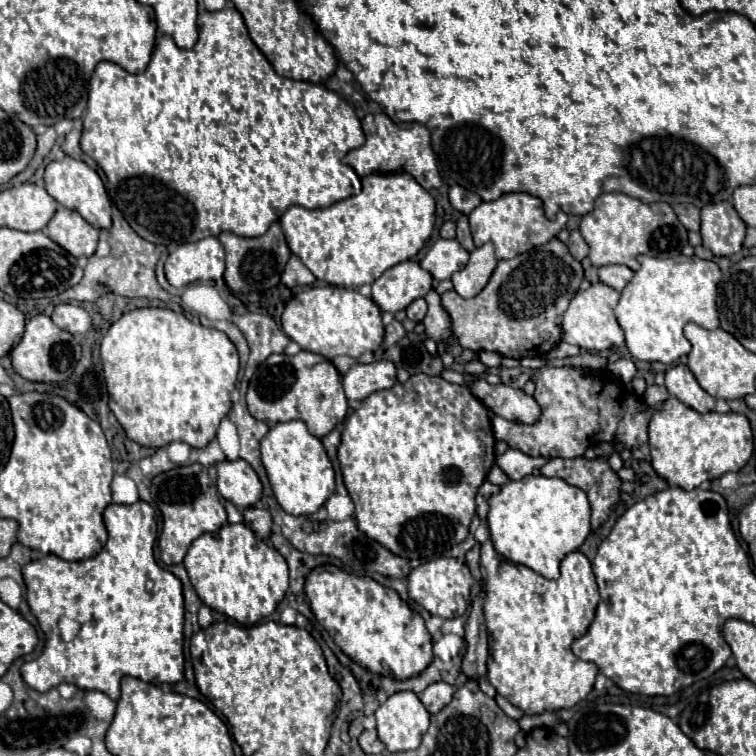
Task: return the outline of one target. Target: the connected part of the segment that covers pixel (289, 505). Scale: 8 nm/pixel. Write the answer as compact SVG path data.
M302 420L278 422L260 442L262 464L268 472L274 496L284 512L314 514L334 494L334 470L322 442L312 436Z

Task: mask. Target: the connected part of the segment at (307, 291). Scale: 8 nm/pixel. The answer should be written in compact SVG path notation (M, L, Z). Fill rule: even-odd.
M314 284L295 293L282 312L282 330L300 344L302 350L316 352L324 358L350 356L360 358L364 352L378 350L384 340L384 324L380 308L371 298L371 285L363 285L363 296L358 290Z

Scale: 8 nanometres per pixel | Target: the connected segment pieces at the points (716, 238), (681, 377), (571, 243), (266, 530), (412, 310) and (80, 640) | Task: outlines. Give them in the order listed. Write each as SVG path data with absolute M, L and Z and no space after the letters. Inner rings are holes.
M730 202L706 204L702 208L702 244L716 256L732 256L740 252L746 224Z
M676 364L666 370L666 388L672 396L682 400L686 406L698 410L698 412L710 412L714 410L716 400L700 388L694 374L688 370L686 364Z
M572 230L570 232L570 240L568 240L568 250L576 260L582 260L584 256L588 256L588 244L584 242L580 230Z
M248 506L242 510L244 514L244 524L250 526L258 538L266 540L272 532L272 516L268 514L268 510L260 508L260 506Z
M424 298L414 300L414 302L406 308L406 314L408 314L408 318L410 318L412 322L422 322L424 316L426 316L426 302L424 302Z
M140 500L140 502L136 502L136 504L130 504L130 506L126 506L126 504L110 504L110 506L108 506L108 508L106 508L106 510L104 510L104 522L106 522L106 528L108 528L108 542L106 542L106 546L104 546L104 548L102 548L102 550L100 550L100 552L98 552L98 554L96 554L96 556L92 556L92 558L88 558L88 560L78 560L78 562L68 562L68 560L62 560L62 558L58 558L58 556L54 556L54 554L48 554L48 556L42 556L42 558L38 558L38 560L34 560L34 562L30 562L30 564L26 564L26 566L24 566L24 570L22 570L22 572L24 572L24 582L26 582L26 600L28 600L28 606L30 606L30 610L32 610L32 614L34 614L34 616L36 616L36 620L38 620L38 624L40 624L40 628L42 628L42 630L44 630L44 634L46 634L46 648L44 648L44 652L42 652L42 654L40 654L40 658L36 658L36 660L30 660L30 662L24 662L24 664L22 664L22 668L20 668L20 672L22 672L22 678L24 678L24 682L26 682L26 684L28 684L28 686L32 686L32 688L34 688L34 690L38 690L38 692L46 692L46 690L50 690L50 688L54 688L54 686L58 686L58 684L62 684L62 682L70 682L70 684L76 684L76 686L80 686L80 688L84 688L84 690L100 690L100 692L104 692L104 694L108 694L108 696L110 696L110 698L112 698L112 700L118 700L118 698L120 698L120 678L122 678L122 676L134 676L134 678L140 678L140 680L144 680L144 682L156 682L156 680L158 680L158 684L164 684L164 682L170 682L170 684L174 684L174 682L180 682L180 680L182 680L182 678L184 678L184 654L183 654L183 648L184 648L184 596L183 596L183 586L182 586L182 583L181 583L181 582L180 582L180 580L178 580L178 578L176 578L176 576L174 576L174 574L172 574L172 572L168 572L168 570L164 570L164 568L160 568L160 566L158 566L158 564L156 564L156 560L154 560L154 542L156 542L156 536L158 536L158 526L156 526L156 518L154 518L154 510L152 510L152 506L150 506L150 504L146 504L146 502L142 502L142 500ZM58 618L60 618L60 620L59 620L59 628L60 628L60 631L61 631L61 636L62 636L62 638L63 638L63 640L64 640L64 641L66 641L66 642L69 642L69 641L71 641L71 640L72 640L72 639L73 639L73 638L74 638L74 636L75 636L75 633L76 633L76 634L77 634L77 632L76 632L76 631L77 631L77 630L79 630L79 625L78 625L78 623L77 623L77 622L76 622L76 621L74 621L74 620L78 620L78 622L80 622L80 624L82 624L82 628L80 628L80 632L78 632L78 636L76 636L76 640L74 640L74 642L70 642L70 644L66 644L66 646L64 646L64 644L62 644L62 640L60 640L60 632L58 632Z

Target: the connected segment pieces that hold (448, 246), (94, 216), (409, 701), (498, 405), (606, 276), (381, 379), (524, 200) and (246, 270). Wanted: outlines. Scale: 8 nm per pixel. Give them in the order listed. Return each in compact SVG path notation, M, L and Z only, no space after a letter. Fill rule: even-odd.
M440 238L432 244L428 254L420 260L420 266L428 270L436 280L446 280L456 270L464 268L466 262L468 262L468 252L460 246L458 240Z
M64 156L62 160L54 160L46 166L44 174L46 190L52 198L56 198L64 208L76 210L84 220L88 220L94 228L110 228L110 212L112 212L112 202L108 198L108 192L104 188L102 178L94 168L90 168L82 160L74 160L70 156Z
M410 692L392 694L376 710L378 738L386 744L388 752L404 752L420 746L420 740L430 724L430 712L420 698Z
M476 380L470 388L484 406L488 406L496 416L502 416L510 422L532 424L540 418L540 406L536 400L522 390L510 388L506 384L490 386L486 380Z
M608 264L608 266L602 266L598 270L598 276L604 284L608 284L616 290L622 290L630 282L634 272L628 266L622 266L622 264Z
M390 360L360 364L356 362L344 374L344 392L348 400L364 400L376 390L392 388L396 382L396 366Z
M510 192L510 194L502 194L494 202L482 202L476 210L472 210L470 230L476 246L492 242L496 248L496 258L502 260L502 258L514 258L522 252L528 252L536 246L546 244L550 238L554 238L562 230L562 224L558 224L556 220L544 218L542 202L536 200L534 196L524 192Z
M274 222L264 236L258 238L242 238L232 232L222 232L218 236L226 250L226 272L224 280L234 292L244 290L268 290L280 282L280 274L290 258L290 248L286 246L282 228L278 222Z

